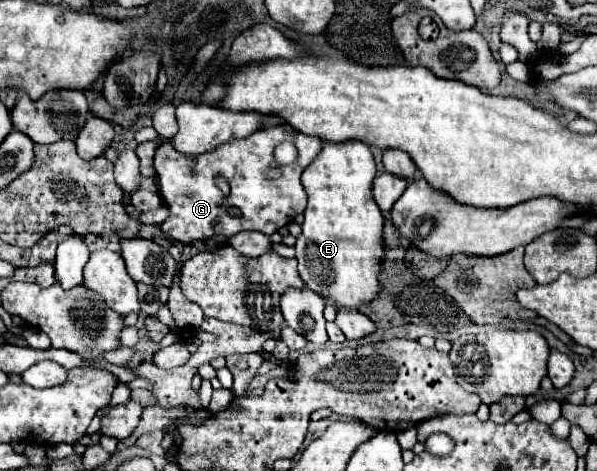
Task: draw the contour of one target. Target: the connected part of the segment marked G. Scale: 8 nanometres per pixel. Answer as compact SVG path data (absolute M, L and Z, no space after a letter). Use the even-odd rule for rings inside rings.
M289 124L271 126L261 132L253 132L247 138L219 144L219 148L213 152L205 152L195 158L183 156L173 148L171 140L165 140L157 148L153 164L159 194L169 208L169 218L161 224L161 230L183 244L207 240L213 234L223 234L229 238L247 230L257 230L271 236L279 228L291 224L295 216L303 214L307 208L307 192L301 184L301 172L319 154L321 144L321 138L301 134L295 128L289 128ZM283 140L291 140L297 146L299 158L289 166L281 166L281 176L277 180L269 180L265 172L271 168L275 146ZM219 176L229 184L229 196L217 188L215 180Z

